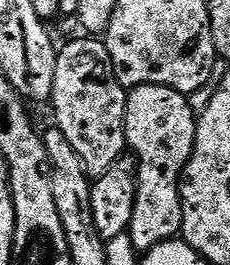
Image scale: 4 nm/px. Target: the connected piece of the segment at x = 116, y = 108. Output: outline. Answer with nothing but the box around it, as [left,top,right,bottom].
[49,37,128,177]

